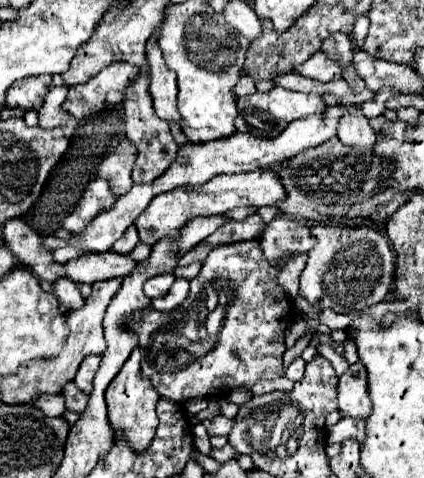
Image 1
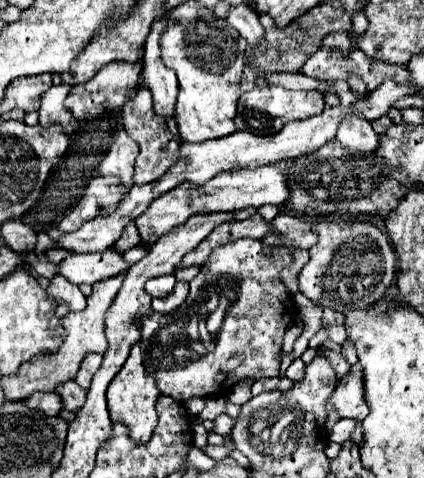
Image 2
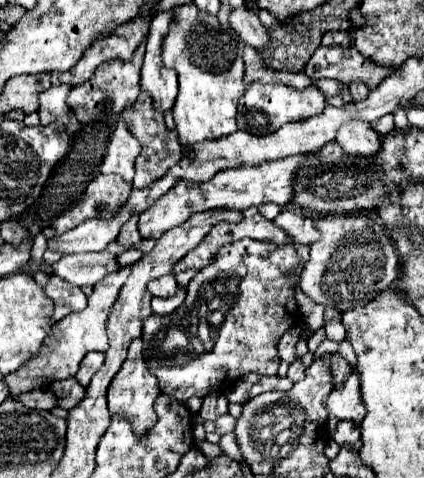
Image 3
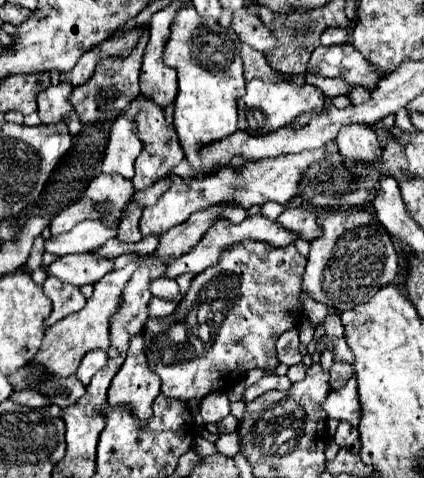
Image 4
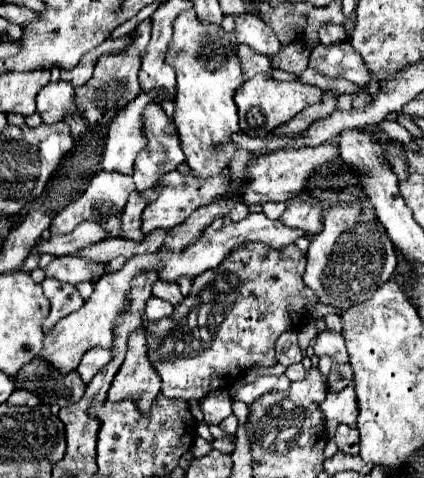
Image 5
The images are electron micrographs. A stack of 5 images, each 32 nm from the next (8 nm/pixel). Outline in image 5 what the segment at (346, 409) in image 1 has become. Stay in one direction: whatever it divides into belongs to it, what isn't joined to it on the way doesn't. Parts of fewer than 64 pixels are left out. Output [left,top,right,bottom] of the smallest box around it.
[320,382,356,428]

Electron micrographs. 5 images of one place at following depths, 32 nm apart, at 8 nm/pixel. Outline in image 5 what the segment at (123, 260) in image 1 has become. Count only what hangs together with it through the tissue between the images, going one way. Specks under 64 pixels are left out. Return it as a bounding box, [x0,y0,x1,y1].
[46,256,104,284]

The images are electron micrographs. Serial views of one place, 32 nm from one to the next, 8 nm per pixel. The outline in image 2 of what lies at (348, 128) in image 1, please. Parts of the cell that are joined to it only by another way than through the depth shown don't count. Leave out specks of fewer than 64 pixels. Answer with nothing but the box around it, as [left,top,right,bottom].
[336,116,378,152]

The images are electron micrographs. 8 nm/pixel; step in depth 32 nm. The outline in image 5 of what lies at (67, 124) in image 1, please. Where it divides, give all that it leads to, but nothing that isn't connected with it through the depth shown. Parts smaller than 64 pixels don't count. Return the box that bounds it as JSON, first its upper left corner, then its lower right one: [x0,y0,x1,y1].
[36,80,88,138]

